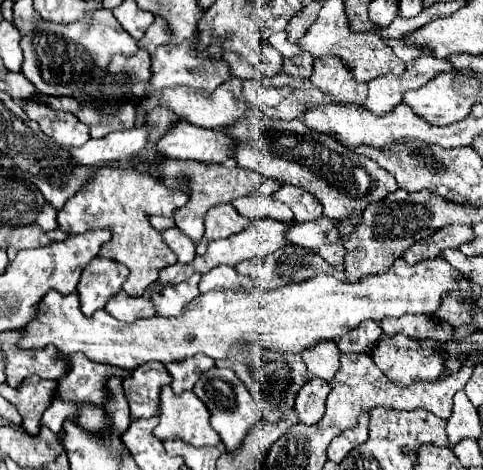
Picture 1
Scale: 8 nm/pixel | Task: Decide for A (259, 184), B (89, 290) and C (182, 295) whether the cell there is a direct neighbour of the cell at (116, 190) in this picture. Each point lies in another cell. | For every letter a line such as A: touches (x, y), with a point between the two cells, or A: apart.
A: touches (168, 185)
B: touches (120, 263)
C: touches (147, 287)

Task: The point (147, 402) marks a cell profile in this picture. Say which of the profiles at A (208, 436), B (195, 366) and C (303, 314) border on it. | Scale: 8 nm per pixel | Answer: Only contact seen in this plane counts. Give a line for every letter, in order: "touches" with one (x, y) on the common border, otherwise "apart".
A: touches (160, 397)
B: touches (169, 373)
C: touches (147, 363)

